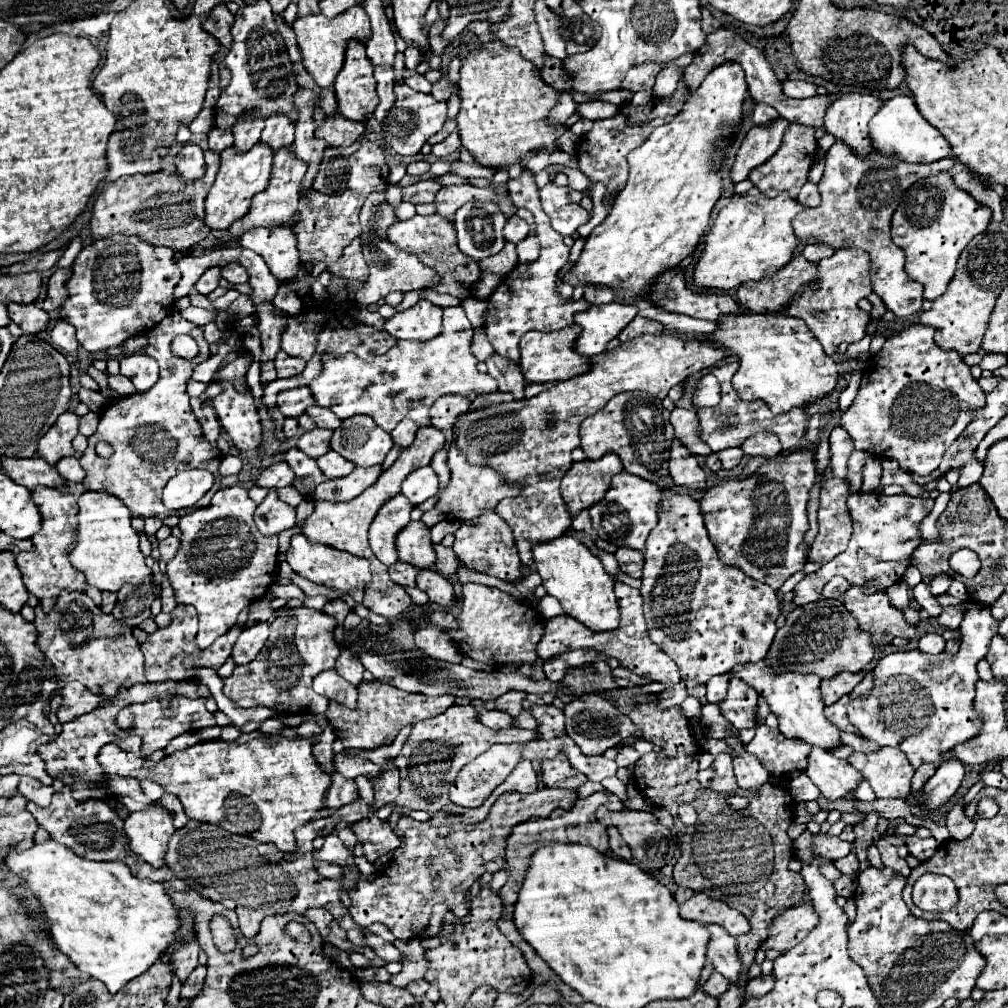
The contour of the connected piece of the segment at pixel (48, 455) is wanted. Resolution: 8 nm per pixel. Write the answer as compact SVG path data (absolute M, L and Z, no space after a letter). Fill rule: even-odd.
M64 412L60 416L60 420L54 424L54 428L50 428L50 432L46 432L46 436L42 436L36 454L52 466L62 458L72 456L74 454L72 438L78 434L78 422L80 422L78 414Z

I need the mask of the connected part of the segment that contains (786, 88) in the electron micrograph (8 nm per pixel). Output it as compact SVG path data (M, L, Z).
M782 82L782 92L786 98L810 98L816 94L816 86L810 82Z

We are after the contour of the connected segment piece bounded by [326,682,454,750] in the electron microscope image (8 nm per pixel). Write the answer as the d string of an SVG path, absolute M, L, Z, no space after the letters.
M362 682L358 686L358 708L350 710L342 704L330 702L326 712L336 736L342 740L344 748L358 748L358 750L374 750L386 744L392 744L398 732L408 726L428 718L434 718L454 702L452 696L424 696L424 694L408 694L394 686L382 682Z

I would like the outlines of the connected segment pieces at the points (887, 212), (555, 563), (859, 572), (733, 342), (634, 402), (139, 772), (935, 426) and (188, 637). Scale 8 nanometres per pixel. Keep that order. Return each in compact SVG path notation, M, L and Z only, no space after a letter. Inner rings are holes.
M834 142L834 146L826 154L826 170L822 182L818 184L818 192L822 204L818 208L810 208L800 212L794 220L794 234L800 240L816 238L832 248L862 248L870 254L870 270L872 270L872 288L882 298L886 310L894 312L898 318L912 316L922 308L922 286L910 280L904 272L904 252L892 242L890 236L890 220L898 206L898 196L904 194L916 180L934 176L942 170L952 170L954 162L950 158L938 160L934 164L900 164L900 160L886 158L880 152L872 152L866 158L854 156L842 142Z
M562 534L548 544L534 544L534 566L542 576L546 592L562 604L566 616L582 622L594 632L606 632L618 628L620 610L614 596L614 578L604 570L600 558L596 558L574 534Z
M882 492L872 494L854 494L848 498L848 512L852 518L852 538L846 548L846 552L838 554L834 560L824 564L818 572L808 574L796 588L794 588L794 604L804 606L810 602L816 602L820 598L822 588L828 580L834 576L846 578L852 586L868 586L868 582L874 582L868 586L866 594L882 592L890 588L892 584L900 582L904 576L910 556L914 548L920 544L918 538L918 526L920 522L930 514L934 500L932 498L912 498L912 496L886 496Z
M784 312L722 316L720 328L710 340L722 344L740 358L740 370L732 380L738 396L742 400L762 400L772 414L806 408L828 396L836 388L840 376L836 362L824 354L822 344L810 330L806 330L806 324Z
M626 392L614 396L602 412L586 418L582 422L582 450L590 460L598 460L604 454L618 454L624 470L638 478L664 484L666 488L676 488L668 474L670 448L674 440L674 428L670 424L670 412L662 406L660 400L646 392Z
M270 736L264 740L250 740L248 744L242 746L238 746L236 742L214 740L214 742L196 744L182 752L174 752L160 762L140 760L140 758L132 760L130 752L124 752L114 744L108 744L106 748L102 748L98 760L102 766L106 766L110 774L138 778L138 780L152 780L160 784L164 792L170 792L182 800L188 818L222 826L232 834L250 836L262 844L274 844L284 854L292 854L296 850L294 830L316 818L316 812L324 808L324 796L332 784L330 774L326 774L320 768L320 764L314 760L312 740L308 738L288 740L284 736Z
M914 324L906 330L890 334L882 350L868 358L858 396L842 414L840 426L848 432L856 450L868 452L876 458L894 458L900 462L902 470L930 474L938 468L948 446L964 432L972 412L982 408L984 402L986 394L958 352L946 352L938 348L934 342L934 328Z
M176 606L172 610L172 622L166 628L156 630L150 634L150 640L146 640L146 648L142 646L142 654L146 658L146 680L148 682L160 682L160 680L192 680L196 678L198 668L220 668L232 652L234 642L238 640L238 634L244 630L242 626L230 628L224 636L217 638L213 644L205 650L198 650L196 646L196 634L198 634L198 616L194 608L190 606Z

